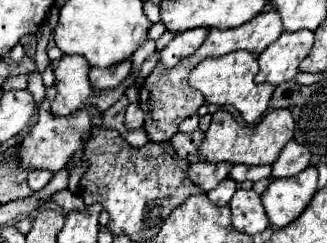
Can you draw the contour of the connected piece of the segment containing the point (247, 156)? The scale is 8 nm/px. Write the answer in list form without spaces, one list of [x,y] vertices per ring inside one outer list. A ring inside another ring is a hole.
[[[220,109],[212,115],[212,125],[198,149],[200,161],[206,163],[242,163],[242,165],[272,165],[280,153],[280,147],[284,147],[294,133],[294,121],[292,113],[284,109],[274,109],[266,117],[262,117],[260,123],[256,125],[242,125],[234,121],[234,117],[226,111]]]

